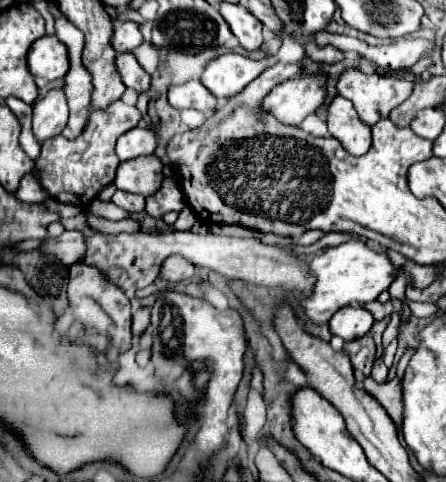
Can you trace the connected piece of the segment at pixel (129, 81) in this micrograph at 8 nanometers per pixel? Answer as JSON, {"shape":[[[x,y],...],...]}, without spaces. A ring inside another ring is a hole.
{"shape":[[[119,54],[117,56],[117,70],[123,78],[123,84],[127,88],[133,88],[137,92],[145,92],[149,90],[149,84],[151,84],[151,78],[149,74],[141,68],[141,64],[137,62],[137,58],[133,54]]]}

